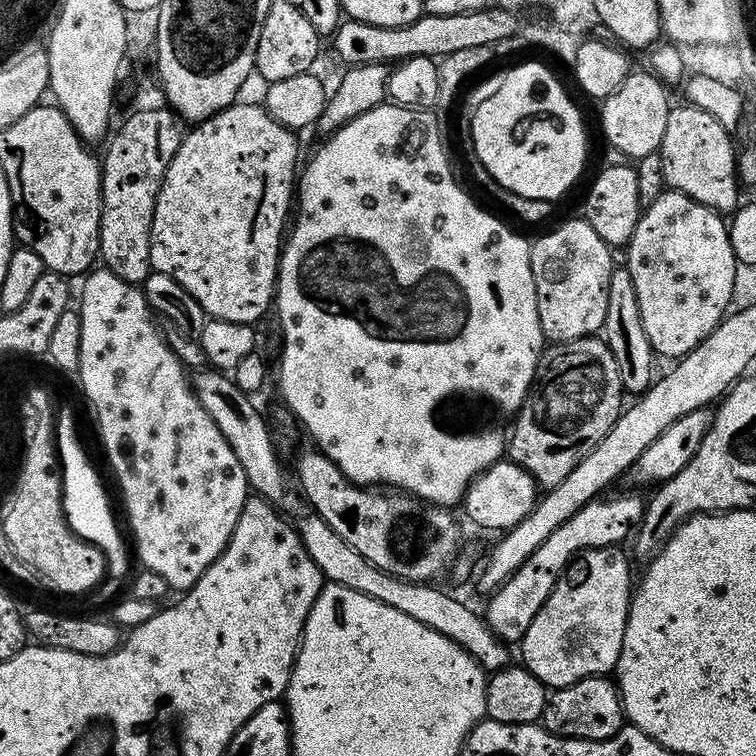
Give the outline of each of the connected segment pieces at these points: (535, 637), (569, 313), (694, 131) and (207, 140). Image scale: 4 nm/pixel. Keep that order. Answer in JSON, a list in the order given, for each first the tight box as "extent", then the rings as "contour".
[{"extent":[518,546,634,690],"contour":[[[616,546],[606,548],[588,548],[572,557],[563,576],[558,576],[550,590],[550,598],[534,614],[534,622],[526,630],[526,634],[518,642],[523,667],[534,674],[551,690],[570,686],[587,676],[602,676],[611,673],[616,667],[622,638],[628,621],[628,605],[632,603],[634,576],[628,573],[628,560]]]},{"extent":[530,218,614,342],"contour":[[[577,218],[557,226],[530,244],[530,266],[536,291],[536,309],[548,342],[597,335],[606,318],[606,290],[614,267],[613,249],[598,238],[594,226]]]},{"extent":[659,102,741,214],"contour":[[[684,102],[681,108],[669,107],[668,121],[666,122],[666,135],[660,143],[659,154],[662,158],[662,174],[664,183],[673,192],[681,192],[698,202],[702,206],[712,208],[721,214],[735,213],[741,203],[741,181],[738,179],[738,152],[732,149],[732,140],[729,129],[723,128],[713,116],[706,114],[706,110],[696,108],[694,105]]]},{"extent":[150,102,300,325],"contour":[[[237,102],[216,112],[209,120],[203,120],[201,124],[189,127],[183,133],[178,150],[162,178],[162,186],[158,190],[158,198],[154,202],[154,222],[150,234],[150,262],[152,271],[170,274],[182,290],[186,290],[202,306],[205,317],[226,322],[242,322],[255,325],[264,315],[269,315],[276,295],[276,273],[280,266],[280,249],[286,236],[286,225],[290,220],[290,213],[294,208],[294,189],[298,184],[298,164],[296,159],[300,156],[300,148],[296,145],[297,133],[291,128],[282,126],[275,120],[267,108],[256,104],[243,104]]]}]

